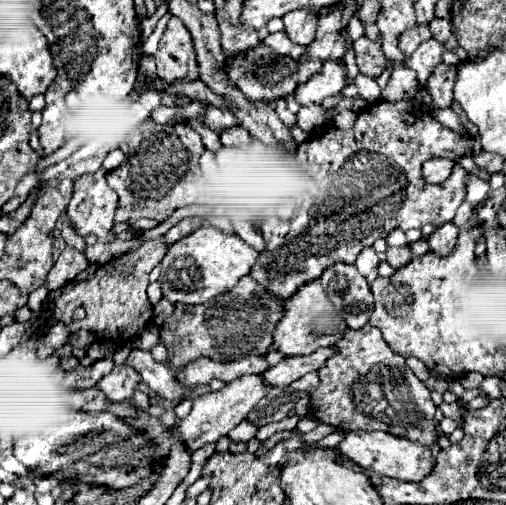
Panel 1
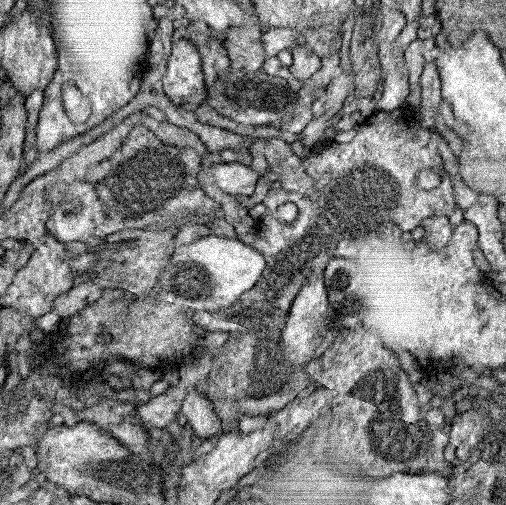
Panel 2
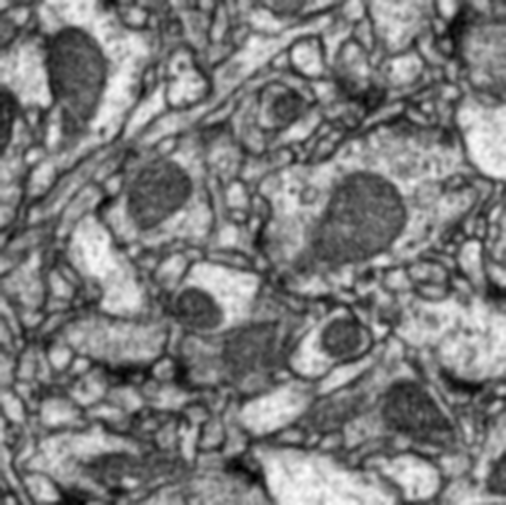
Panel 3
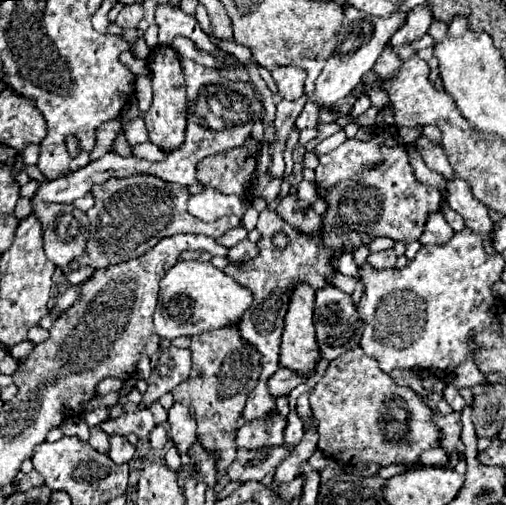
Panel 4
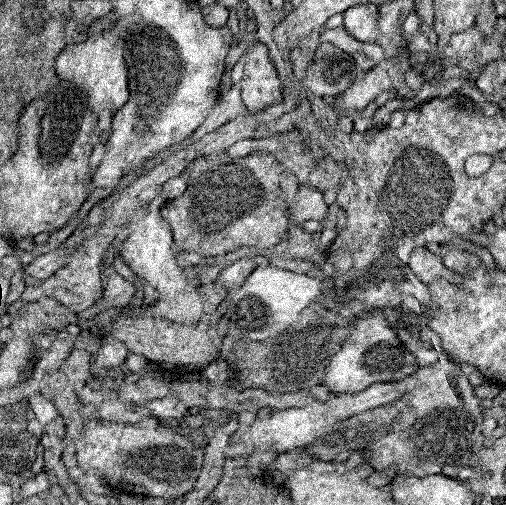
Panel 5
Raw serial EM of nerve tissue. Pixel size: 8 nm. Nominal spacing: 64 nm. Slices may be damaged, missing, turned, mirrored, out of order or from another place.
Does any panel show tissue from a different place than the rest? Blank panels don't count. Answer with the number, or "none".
none

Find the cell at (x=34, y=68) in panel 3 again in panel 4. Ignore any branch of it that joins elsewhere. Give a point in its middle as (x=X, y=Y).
(x=10, y=121)

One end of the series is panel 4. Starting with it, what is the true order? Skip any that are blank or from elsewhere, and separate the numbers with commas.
4, 2, 1, 5, 3

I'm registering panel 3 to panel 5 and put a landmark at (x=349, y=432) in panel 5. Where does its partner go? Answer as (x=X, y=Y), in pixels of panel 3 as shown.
(x=318, y=415)

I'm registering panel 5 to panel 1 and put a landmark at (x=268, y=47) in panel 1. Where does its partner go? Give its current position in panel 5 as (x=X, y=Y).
(x=327, y=42)

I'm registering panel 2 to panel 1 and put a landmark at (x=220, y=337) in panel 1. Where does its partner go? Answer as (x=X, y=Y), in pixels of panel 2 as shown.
(x=263, y=369)

